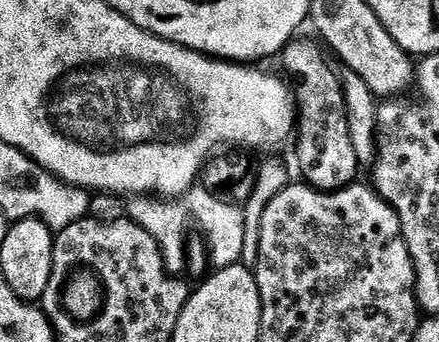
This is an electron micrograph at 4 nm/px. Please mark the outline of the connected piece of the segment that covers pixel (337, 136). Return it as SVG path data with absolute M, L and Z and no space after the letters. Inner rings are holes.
M293 38L280 53L285 69L297 71L296 75L301 80L300 85L294 89L296 159L304 175L303 180L312 189L317 192L334 192L353 184L357 180L357 173L360 173L350 139L343 84L326 63L319 42L315 38L300 38ZM322 181L334 181L334 185L322 185Z

